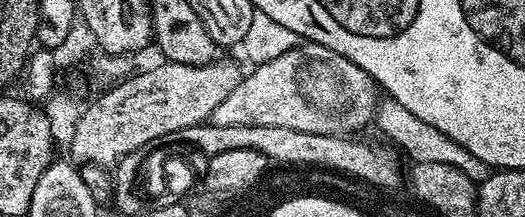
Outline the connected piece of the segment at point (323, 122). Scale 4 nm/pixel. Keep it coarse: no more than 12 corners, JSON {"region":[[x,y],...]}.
{"region":[[327,45],[258,63],[213,125],[348,136],[377,84]]}

